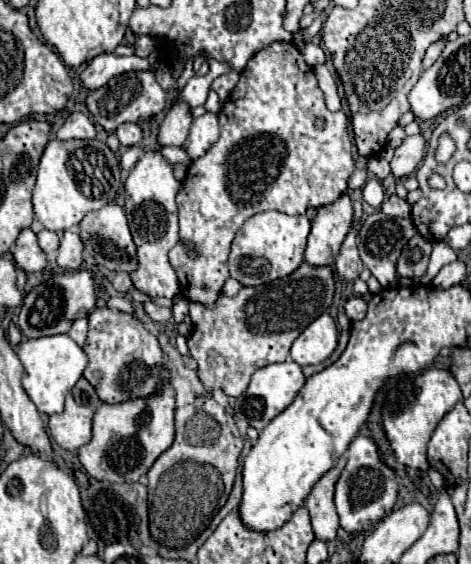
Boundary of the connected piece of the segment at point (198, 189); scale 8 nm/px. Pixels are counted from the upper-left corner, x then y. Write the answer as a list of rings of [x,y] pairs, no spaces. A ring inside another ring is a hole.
[[[273,42],[249,58],[237,86],[219,112],[219,126],[219,140],[207,150],[205,156],[189,164],[187,176],[177,194],[179,236],[181,240],[191,240],[199,250],[199,256],[195,260],[187,258],[181,242],[169,252],[183,298],[189,302],[199,302],[205,308],[215,308],[223,284],[229,280],[227,256],[231,242],[247,218],[265,210],[305,214],[307,208],[333,204],[347,190],[349,176],[355,172],[347,114],[343,110],[327,110],[325,96],[317,84],[313,68],[305,62],[301,50],[293,42]],[[317,116],[325,118],[323,128],[315,126]]]

